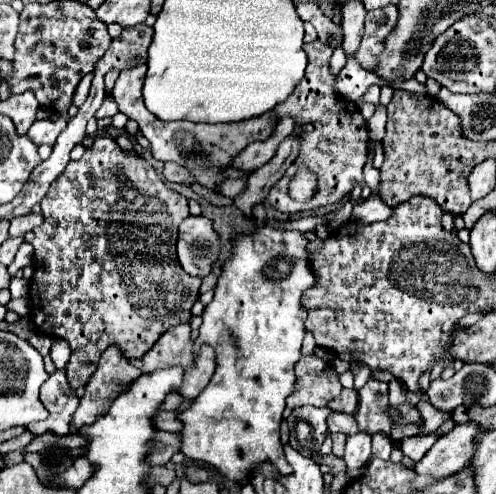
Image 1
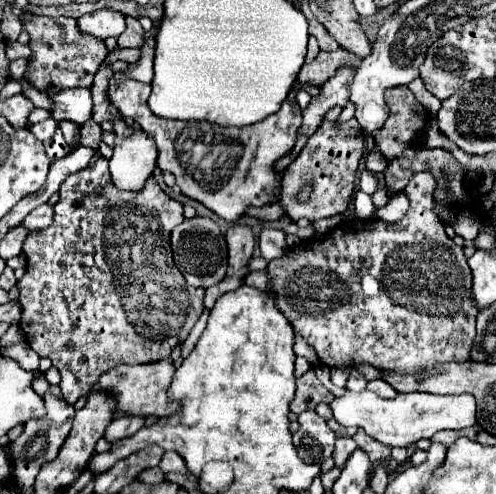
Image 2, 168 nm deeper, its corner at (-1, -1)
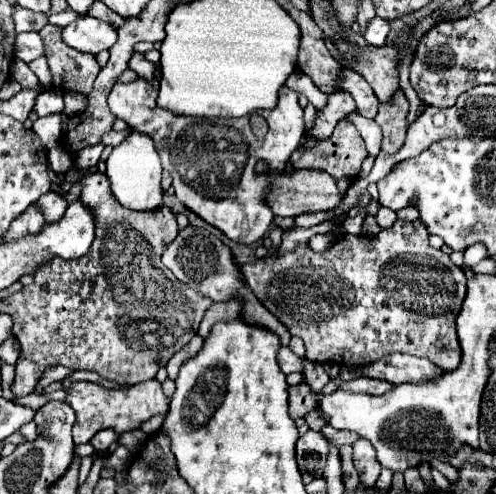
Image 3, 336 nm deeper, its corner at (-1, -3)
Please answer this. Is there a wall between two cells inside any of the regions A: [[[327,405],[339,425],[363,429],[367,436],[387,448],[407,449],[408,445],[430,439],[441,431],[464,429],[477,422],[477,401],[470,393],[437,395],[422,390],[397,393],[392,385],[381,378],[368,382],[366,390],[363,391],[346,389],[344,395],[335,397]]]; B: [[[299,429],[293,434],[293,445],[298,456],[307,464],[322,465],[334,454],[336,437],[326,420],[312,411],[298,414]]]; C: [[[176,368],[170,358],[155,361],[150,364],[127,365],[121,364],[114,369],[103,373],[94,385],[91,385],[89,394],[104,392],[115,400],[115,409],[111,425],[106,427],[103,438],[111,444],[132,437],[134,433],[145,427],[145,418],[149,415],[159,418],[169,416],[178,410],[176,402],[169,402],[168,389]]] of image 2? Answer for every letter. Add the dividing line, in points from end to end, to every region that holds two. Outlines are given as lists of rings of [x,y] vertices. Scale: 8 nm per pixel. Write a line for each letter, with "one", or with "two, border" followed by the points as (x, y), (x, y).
A: two, border (366, 388), (385, 397), (393, 397), (398, 394)
B: one
C: two, border (113, 418), (123, 415), (136, 415), (144, 418)

